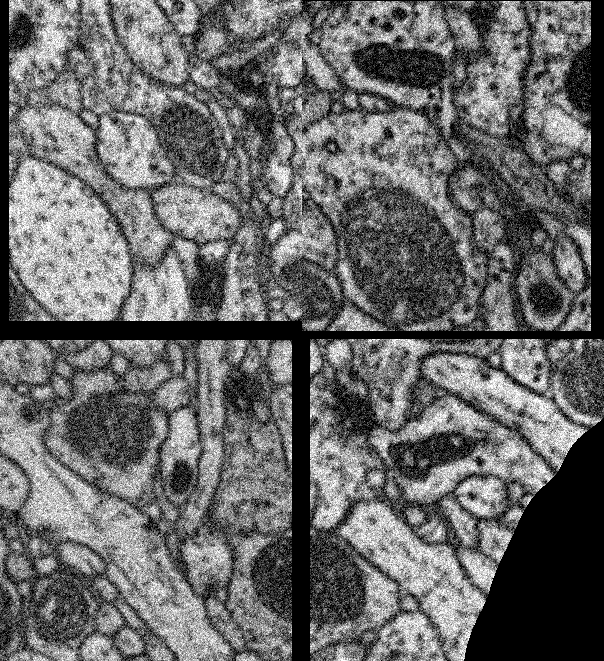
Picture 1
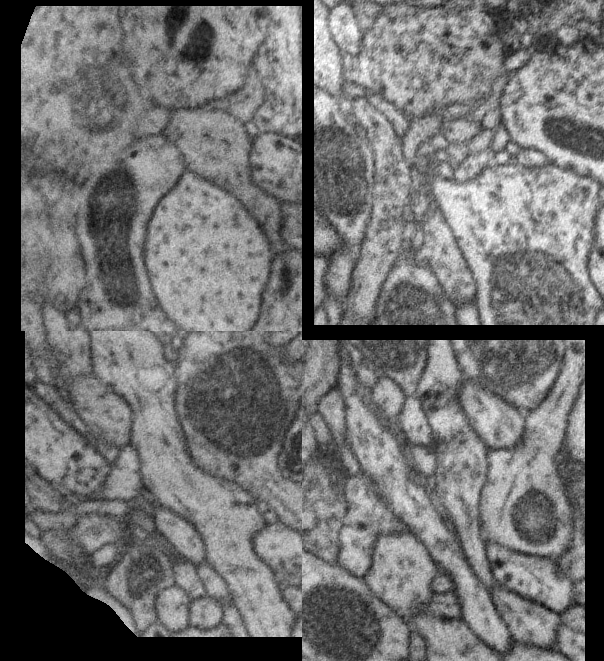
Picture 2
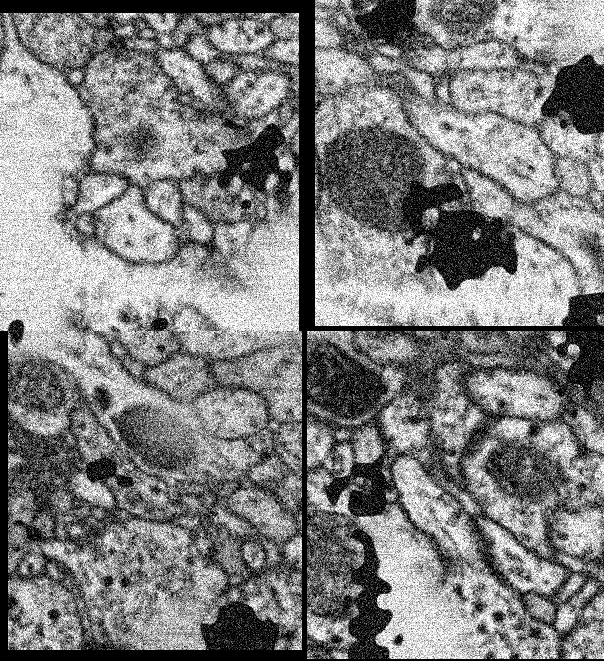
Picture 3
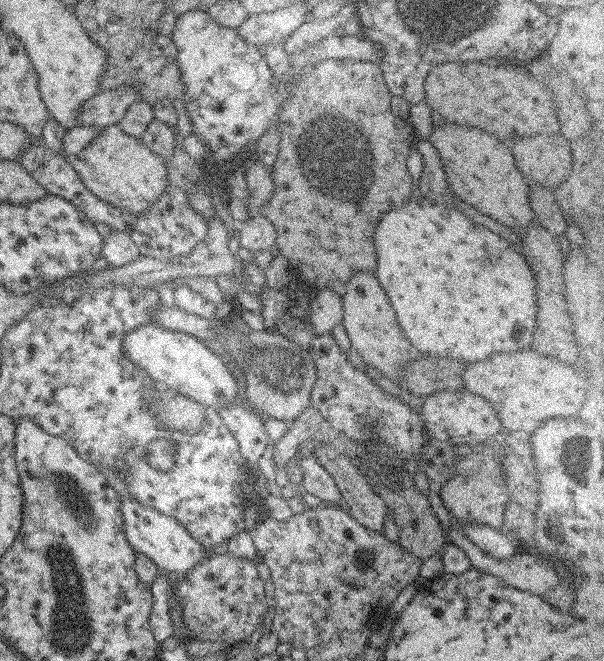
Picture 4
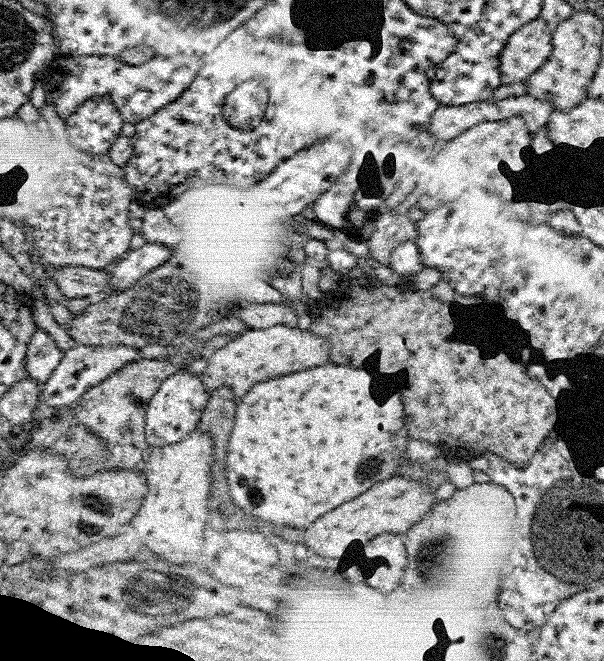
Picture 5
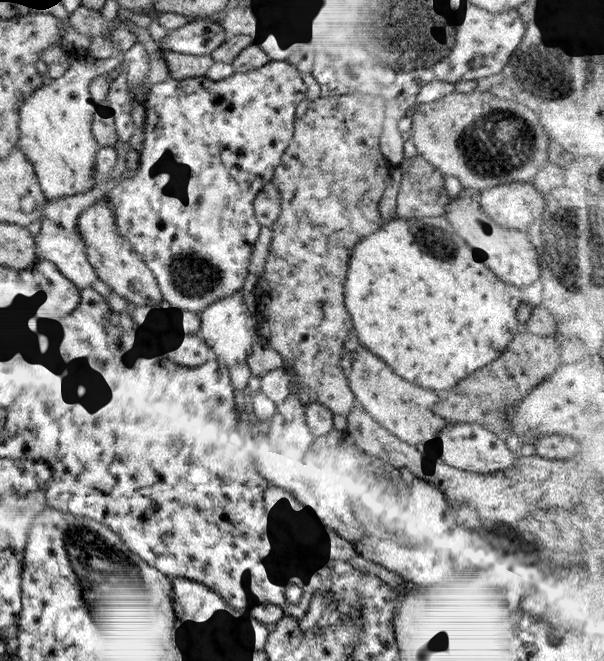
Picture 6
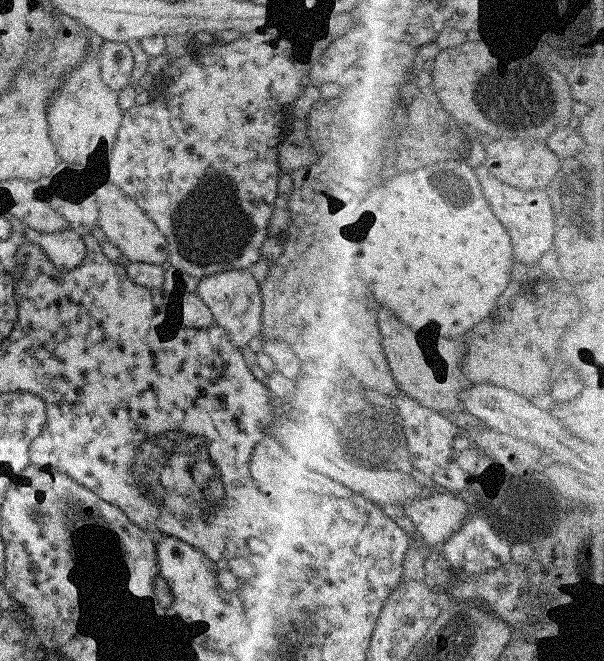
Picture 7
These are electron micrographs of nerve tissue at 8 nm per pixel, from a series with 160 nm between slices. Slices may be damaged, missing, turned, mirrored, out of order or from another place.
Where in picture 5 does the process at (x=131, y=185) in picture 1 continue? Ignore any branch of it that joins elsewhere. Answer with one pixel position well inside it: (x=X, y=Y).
(x=174, y=411)

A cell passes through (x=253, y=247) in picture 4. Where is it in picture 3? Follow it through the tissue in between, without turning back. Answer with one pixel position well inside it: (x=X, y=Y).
(x=284, y=200)

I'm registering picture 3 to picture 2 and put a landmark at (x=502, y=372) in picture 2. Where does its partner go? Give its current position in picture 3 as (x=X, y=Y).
(x=494, y=426)

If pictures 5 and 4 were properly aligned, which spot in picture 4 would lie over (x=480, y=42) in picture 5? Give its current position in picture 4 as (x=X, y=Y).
(x=22, y=231)

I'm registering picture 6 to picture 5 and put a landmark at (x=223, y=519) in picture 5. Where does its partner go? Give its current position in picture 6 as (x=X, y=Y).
(x=542, y=360)

